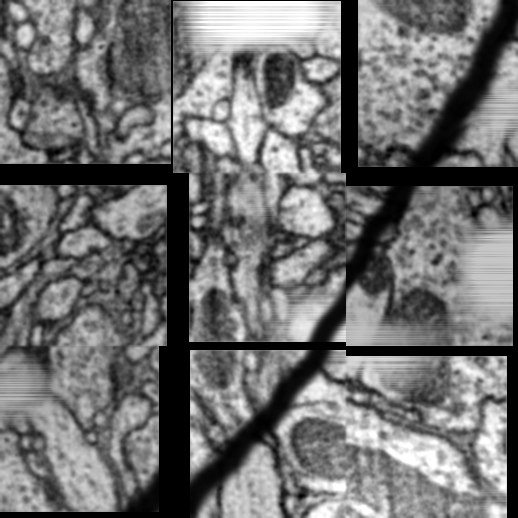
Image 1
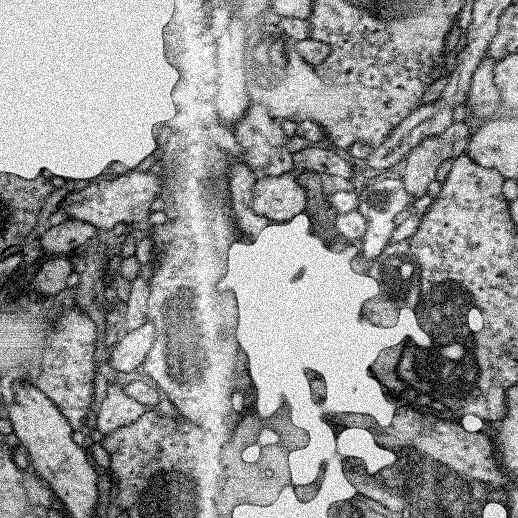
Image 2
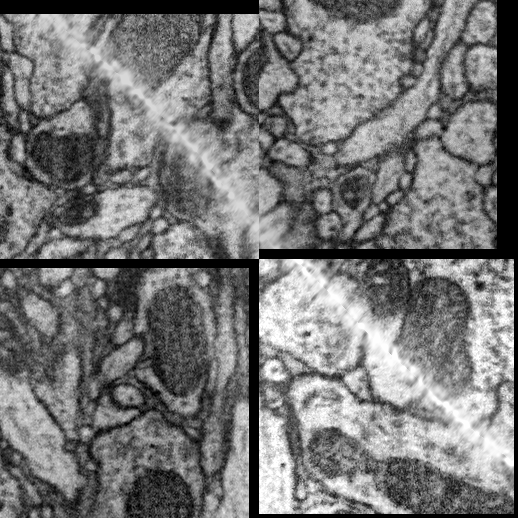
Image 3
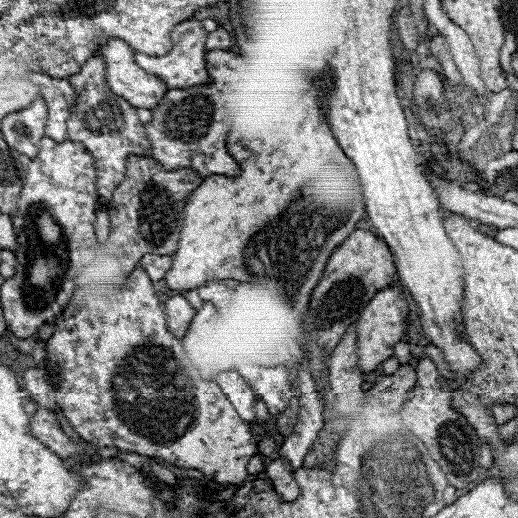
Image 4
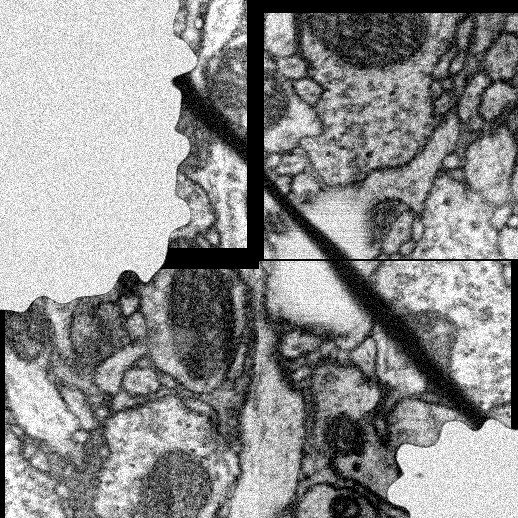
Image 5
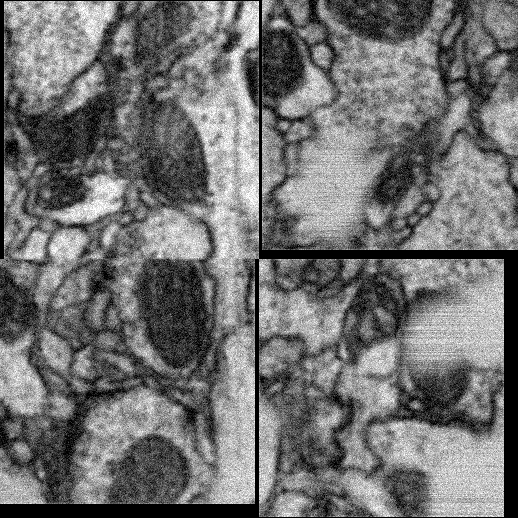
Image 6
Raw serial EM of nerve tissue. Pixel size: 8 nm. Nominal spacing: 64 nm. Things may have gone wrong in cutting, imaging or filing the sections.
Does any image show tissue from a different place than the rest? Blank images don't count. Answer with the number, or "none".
4

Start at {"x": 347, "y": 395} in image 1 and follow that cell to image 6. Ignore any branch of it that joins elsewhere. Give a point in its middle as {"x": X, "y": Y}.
{"x": 324, "y": 379}

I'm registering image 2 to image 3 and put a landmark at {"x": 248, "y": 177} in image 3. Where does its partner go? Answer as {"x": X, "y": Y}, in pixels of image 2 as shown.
{"x": 256, "y": 158}

